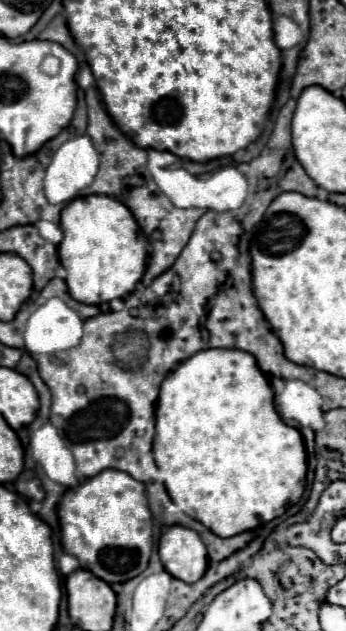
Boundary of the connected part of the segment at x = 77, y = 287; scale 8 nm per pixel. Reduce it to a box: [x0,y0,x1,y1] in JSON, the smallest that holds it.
[58,195,148,305]

